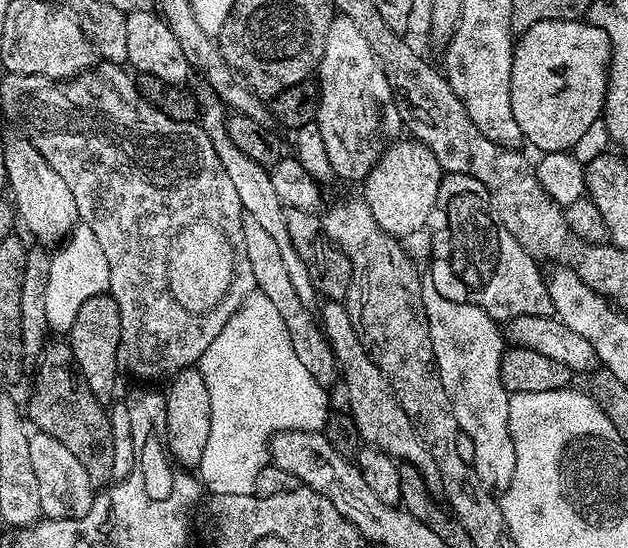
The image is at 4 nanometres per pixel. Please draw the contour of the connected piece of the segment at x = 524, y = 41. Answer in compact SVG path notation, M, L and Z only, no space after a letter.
M547 20L546 22L534 22L534 26L523 29L519 33L512 50L512 65L510 66L510 105L513 110L513 118L518 124L523 139L537 148L537 153L545 152L567 152L575 149L575 144L591 130L597 127L604 110L604 99L608 93L608 64L612 60L612 43L610 38L601 28L591 22L578 20Z

